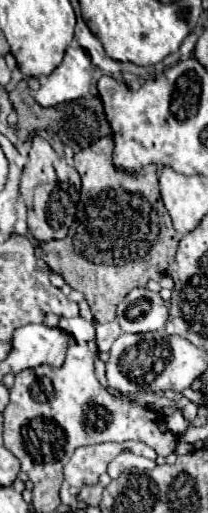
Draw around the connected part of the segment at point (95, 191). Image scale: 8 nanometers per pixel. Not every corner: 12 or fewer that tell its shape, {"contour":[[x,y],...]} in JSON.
{"contour":[[75,153],[81,205],[43,261],[97,323],[179,243],[157,167]]}

